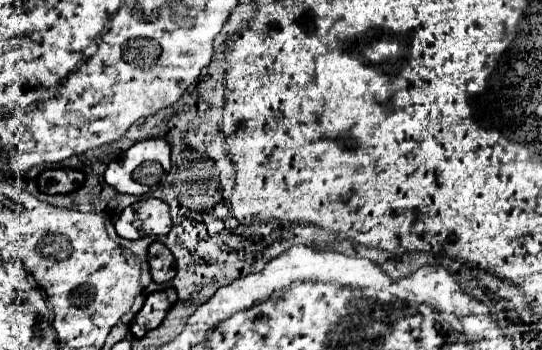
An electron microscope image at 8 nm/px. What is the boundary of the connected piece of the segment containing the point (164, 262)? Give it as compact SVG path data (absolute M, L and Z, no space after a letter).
M152 243L148 249L148 263L152 269L152 279L156 283L172 281L176 275L176 261L170 249L162 243Z

